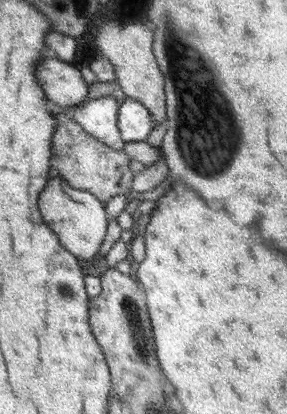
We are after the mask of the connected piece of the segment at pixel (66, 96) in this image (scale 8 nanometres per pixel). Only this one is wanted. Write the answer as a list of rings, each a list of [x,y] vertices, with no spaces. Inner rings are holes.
[[[47,55],[34,62],[33,78],[43,91],[45,99],[60,108],[80,106],[88,91],[76,66]]]

